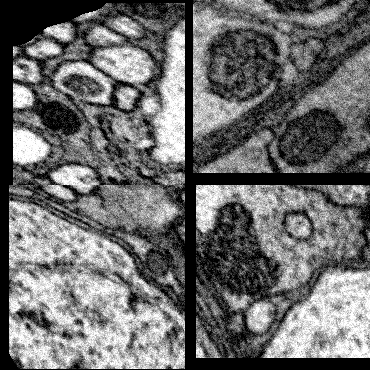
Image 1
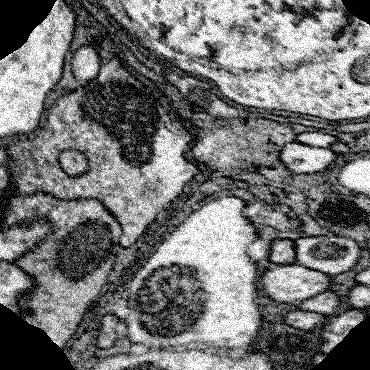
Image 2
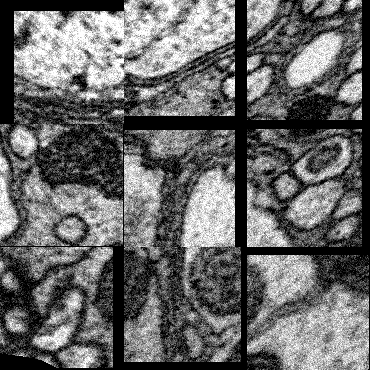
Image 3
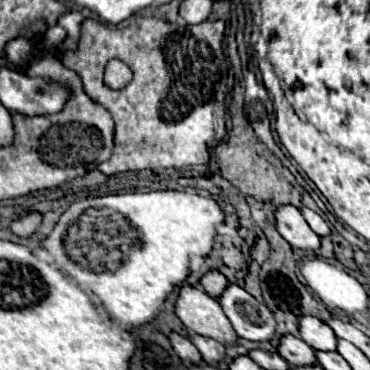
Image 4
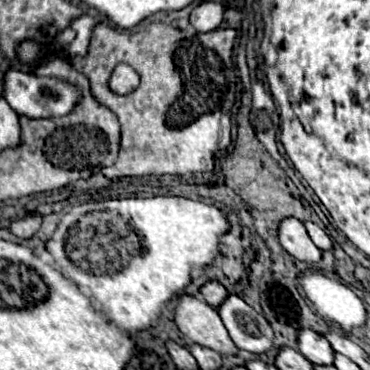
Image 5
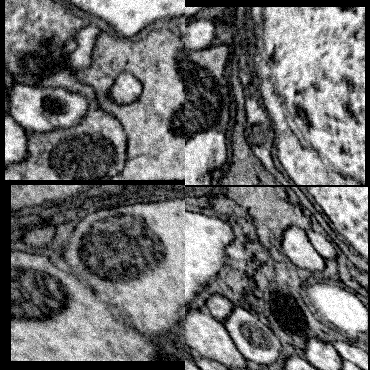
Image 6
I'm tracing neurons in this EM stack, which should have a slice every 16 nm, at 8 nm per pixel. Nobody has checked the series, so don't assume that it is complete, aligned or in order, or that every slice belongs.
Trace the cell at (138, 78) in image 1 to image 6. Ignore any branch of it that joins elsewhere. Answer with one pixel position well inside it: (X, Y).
(206, 336)

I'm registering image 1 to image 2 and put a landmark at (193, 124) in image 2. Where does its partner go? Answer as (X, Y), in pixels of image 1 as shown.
(169, 239)

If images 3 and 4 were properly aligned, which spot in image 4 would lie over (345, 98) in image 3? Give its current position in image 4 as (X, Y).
(301, 324)

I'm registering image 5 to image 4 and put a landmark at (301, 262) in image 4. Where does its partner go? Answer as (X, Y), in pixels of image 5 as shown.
(299, 274)

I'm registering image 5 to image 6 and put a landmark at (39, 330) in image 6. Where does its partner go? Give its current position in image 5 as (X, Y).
(22, 321)

